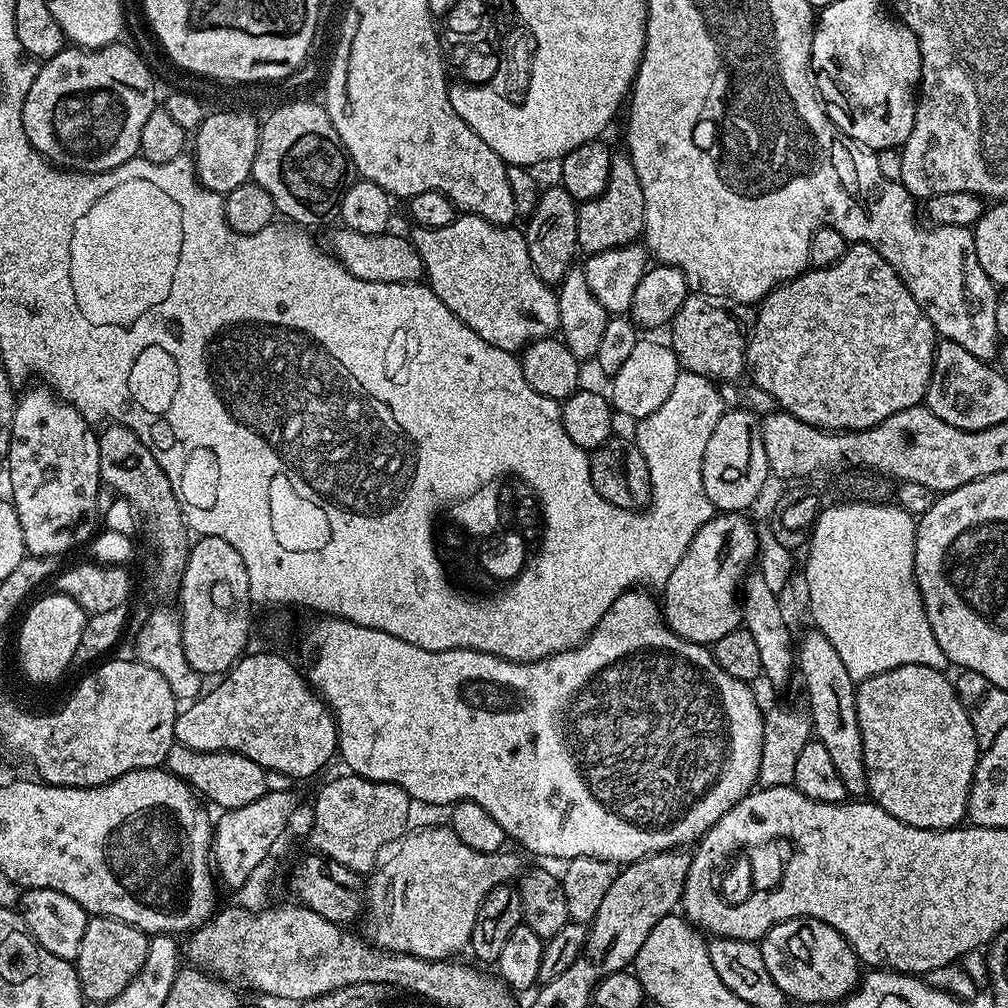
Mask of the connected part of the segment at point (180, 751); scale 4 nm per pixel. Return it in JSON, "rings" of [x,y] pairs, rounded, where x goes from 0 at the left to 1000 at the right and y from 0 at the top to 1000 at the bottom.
{"rings":[[[172,737],[167,746],[165,762],[203,795],[211,794],[218,804],[244,800],[247,796],[252,796],[252,792],[260,792],[260,788],[268,782],[264,764],[256,760],[256,756],[235,746],[197,746]]]}

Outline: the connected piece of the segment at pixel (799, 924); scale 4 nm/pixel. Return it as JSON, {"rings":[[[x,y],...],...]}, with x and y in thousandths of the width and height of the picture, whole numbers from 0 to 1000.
{"rings":[[[790,909],[787,913],[768,918],[758,928],[757,933],[753,934],[753,938],[756,942],[756,951],[760,953],[760,962],[764,962],[764,970],[786,994],[824,997],[849,983],[851,973],[855,968],[854,953],[850,952],[849,943],[839,935],[839,931],[835,931],[835,927],[831,927],[831,923],[819,919],[819,915],[803,909]]]}

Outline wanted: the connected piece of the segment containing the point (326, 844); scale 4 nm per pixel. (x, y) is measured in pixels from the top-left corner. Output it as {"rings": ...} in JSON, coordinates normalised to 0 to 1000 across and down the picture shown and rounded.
{"rings":[[[340,769],[323,775],[314,784],[310,798],[312,817],[306,824],[304,836],[311,846],[333,853],[349,865],[365,867],[374,860],[377,844],[401,828],[406,820],[405,805],[411,798],[399,780]]]}

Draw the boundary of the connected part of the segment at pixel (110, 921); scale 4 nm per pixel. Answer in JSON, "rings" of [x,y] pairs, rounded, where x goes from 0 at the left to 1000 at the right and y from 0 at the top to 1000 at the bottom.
{"rings":[[[91,909],[85,925],[81,927],[81,938],[77,938],[73,953],[84,993],[105,994],[109,990],[117,990],[117,986],[121,986],[121,982],[125,982],[125,978],[139,965],[141,954],[145,954],[148,932],[148,926],[125,915],[108,909]]]}

